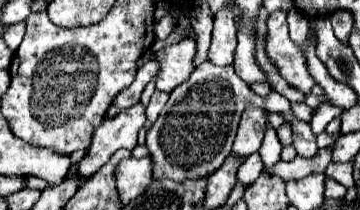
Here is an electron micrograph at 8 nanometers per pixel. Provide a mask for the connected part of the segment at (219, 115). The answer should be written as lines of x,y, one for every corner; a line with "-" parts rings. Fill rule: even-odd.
203,63
191,73
191,77
185,83
177,85
177,89
171,91
171,97
163,107
161,117
147,133
147,147
155,161
153,177
185,181
201,179
215,173
225,161
225,157
229,157
239,117
250,106
281,113
285,117
285,123
289,123
293,129
293,147
297,149
297,155
315,157
315,133
311,131
309,123
293,115
288,99
273,90
267,97
259,97
249,89
245,81
237,77
233,67
215,67
211,63

